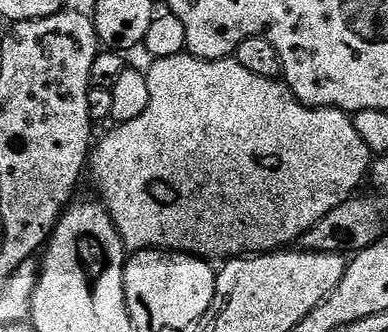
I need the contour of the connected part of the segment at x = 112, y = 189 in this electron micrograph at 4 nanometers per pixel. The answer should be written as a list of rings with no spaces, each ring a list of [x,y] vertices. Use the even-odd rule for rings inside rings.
[[[186,51],[179,55],[171,55],[167,59],[156,59],[152,62],[153,66],[147,69],[145,78],[147,79],[147,87],[151,91],[151,99],[147,99],[147,111],[143,111],[143,115],[139,115],[139,119],[131,119],[124,123],[118,124],[117,129],[113,129],[105,138],[96,142],[95,148],[91,153],[91,177],[93,173],[93,185],[97,188],[96,196],[100,198],[105,206],[105,210],[109,213],[109,218],[115,223],[115,227],[119,231],[119,235],[123,239],[126,250],[136,251],[138,249],[163,249],[175,253],[191,253],[202,259],[214,259],[213,257],[221,257],[220,259],[232,259],[242,255],[256,255],[266,251],[277,251],[282,247],[288,246],[290,243],[296,242],[302,233],[306,233],[311,227],[315,227],[319,211],[328,211],[339,207],[343,202],[349,200],[358,192],[357,189],[361,185],[361,180],[366,180],[367,174],[371,169],[371,154],[360,138],[359,131],[354,125],[354,118],[348,113],[341,112],[340,109],[310,109],[308,105],[304,105],[296,95],[289,89],[288,85],[280,80],[272,81],[271,79],[263,79],[263,75],[255,75],[251,71],[247,71],[247,67],[243,67],[243,63],[239,63],[236,59],[226,59],[223,61],[204,61],[193,56],[192,53]]]

